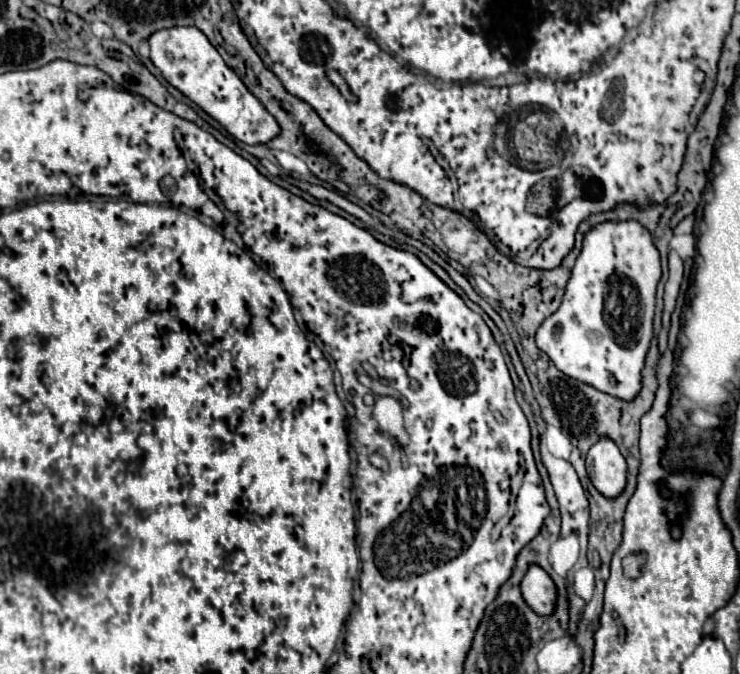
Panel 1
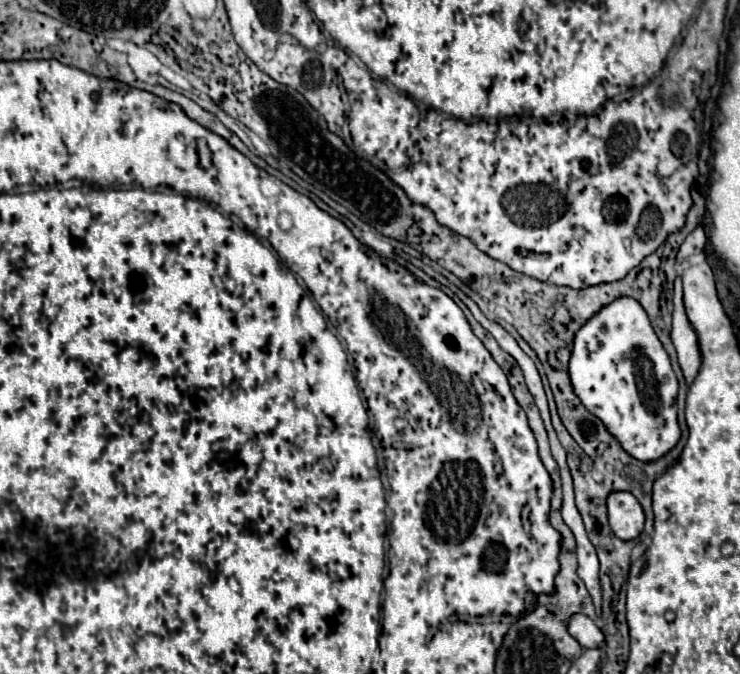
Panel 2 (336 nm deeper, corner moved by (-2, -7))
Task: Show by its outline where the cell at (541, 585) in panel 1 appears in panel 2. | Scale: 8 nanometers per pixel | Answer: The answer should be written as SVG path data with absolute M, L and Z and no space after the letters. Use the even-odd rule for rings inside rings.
M572 614L568 620L568 632L580 642L584 648L602 648L604 646L604 634L600 628L584 614Z

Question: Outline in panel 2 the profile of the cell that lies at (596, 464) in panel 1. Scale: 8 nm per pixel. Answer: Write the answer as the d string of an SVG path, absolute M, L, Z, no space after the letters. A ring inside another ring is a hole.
M610 492L606 498L608 522L612 532L622 540L636 538L644 528L644 512L640 502L626 492Z

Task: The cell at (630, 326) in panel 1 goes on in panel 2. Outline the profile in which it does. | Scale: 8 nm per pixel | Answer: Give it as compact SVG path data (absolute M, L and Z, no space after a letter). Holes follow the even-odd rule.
M616 298L574 334L568 374L582 404L608 426L630 456L656 460L676 446L680 428L672 404L678 382L670 358L638 300Z

